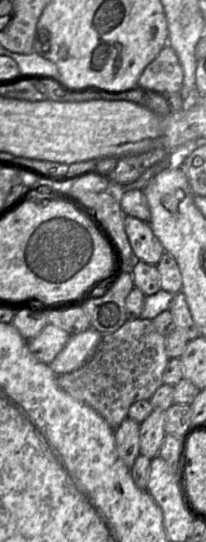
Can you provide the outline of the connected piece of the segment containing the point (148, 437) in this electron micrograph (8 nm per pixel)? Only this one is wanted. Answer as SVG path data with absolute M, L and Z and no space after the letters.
M154 409L140 423L140 454L149 459L156 457L165 436L165 411Z

